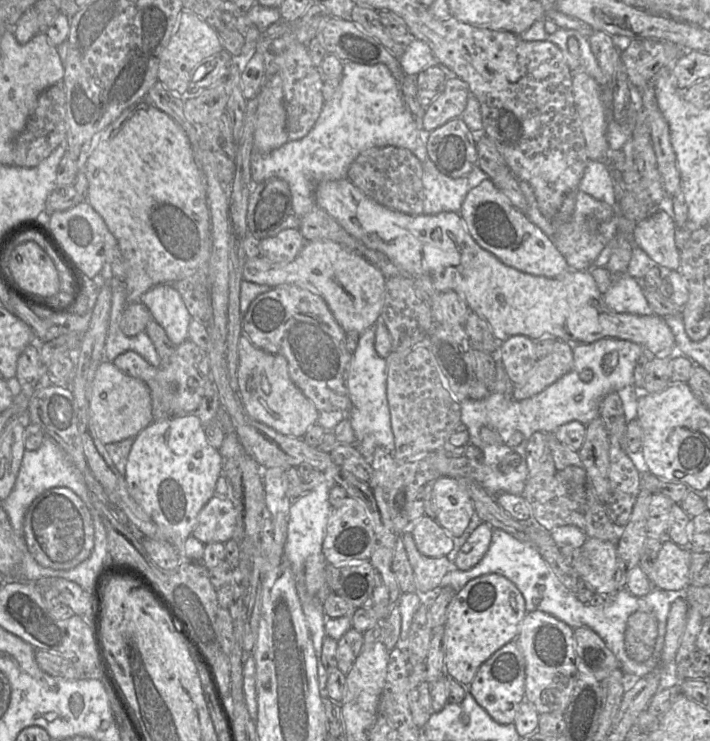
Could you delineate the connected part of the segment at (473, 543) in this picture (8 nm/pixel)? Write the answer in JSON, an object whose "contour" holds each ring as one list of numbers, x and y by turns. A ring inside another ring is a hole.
{"contour":[[481,522,456,554,453,568,466,571,478,564,489,549,492,530,487,523]]}

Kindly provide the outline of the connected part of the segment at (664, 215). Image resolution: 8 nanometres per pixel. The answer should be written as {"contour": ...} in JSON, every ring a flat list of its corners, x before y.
{"contour":[[662,208,636,224,631,240,660,268,679,270,680,255,675,245,675,230,672,217]]}

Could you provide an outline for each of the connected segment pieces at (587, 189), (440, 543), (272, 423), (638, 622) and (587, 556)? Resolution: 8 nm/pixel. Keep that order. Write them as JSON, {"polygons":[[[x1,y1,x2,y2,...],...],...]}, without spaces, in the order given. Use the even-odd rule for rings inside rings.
{"polygons":[[[589,160,579,183,578,191,584,192,610,206,614,206,615,195,606,163]],[[424,515,411,523,408,530,413,536,417,550,426,557,443,557,453,549,452,536,435,519,428,516]],[[241,334,238,341,237,379,244,407,254,420,273,428,283,435,302,439,308,428,317,423,319,411,291,380,286,358,280,354,272,354,257,348,245,334]],[[643,611,632,613,624,633,626,654,636,662,647,661,654,652,657,635,657,620,653,614]],[[587,538,576,551,572,566,579,579,588,583,595,594,611,595,619,591,615,585,616,542]]]}

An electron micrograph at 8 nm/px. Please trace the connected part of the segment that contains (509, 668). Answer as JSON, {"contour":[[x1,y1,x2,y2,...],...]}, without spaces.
{"contour":[[515,640,508,642,477,670,470,686,465,686,487,714,499,724,514,723,518,708,525,700,525,661]]}

